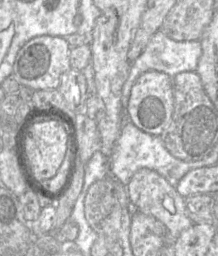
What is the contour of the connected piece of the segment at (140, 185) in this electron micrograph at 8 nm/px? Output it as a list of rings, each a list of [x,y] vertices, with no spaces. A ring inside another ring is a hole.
[[[152,169],[136,171],[127,185],[127,192],[138,211],[161,221],[176,237],[194,224],[186,213],[186,199]]]

